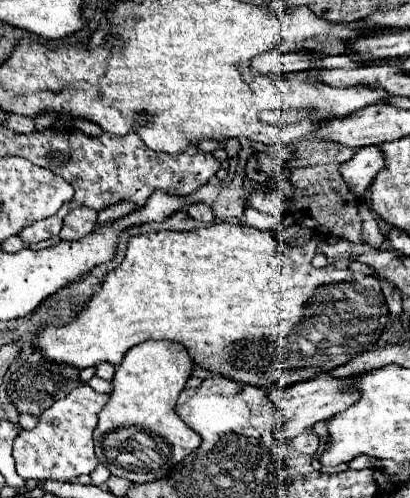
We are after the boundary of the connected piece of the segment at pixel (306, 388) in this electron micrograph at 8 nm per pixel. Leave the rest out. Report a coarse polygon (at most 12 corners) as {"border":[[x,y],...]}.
{"border":[[329,373],[271,389],[279,441],[361,397],[359,375]]}

